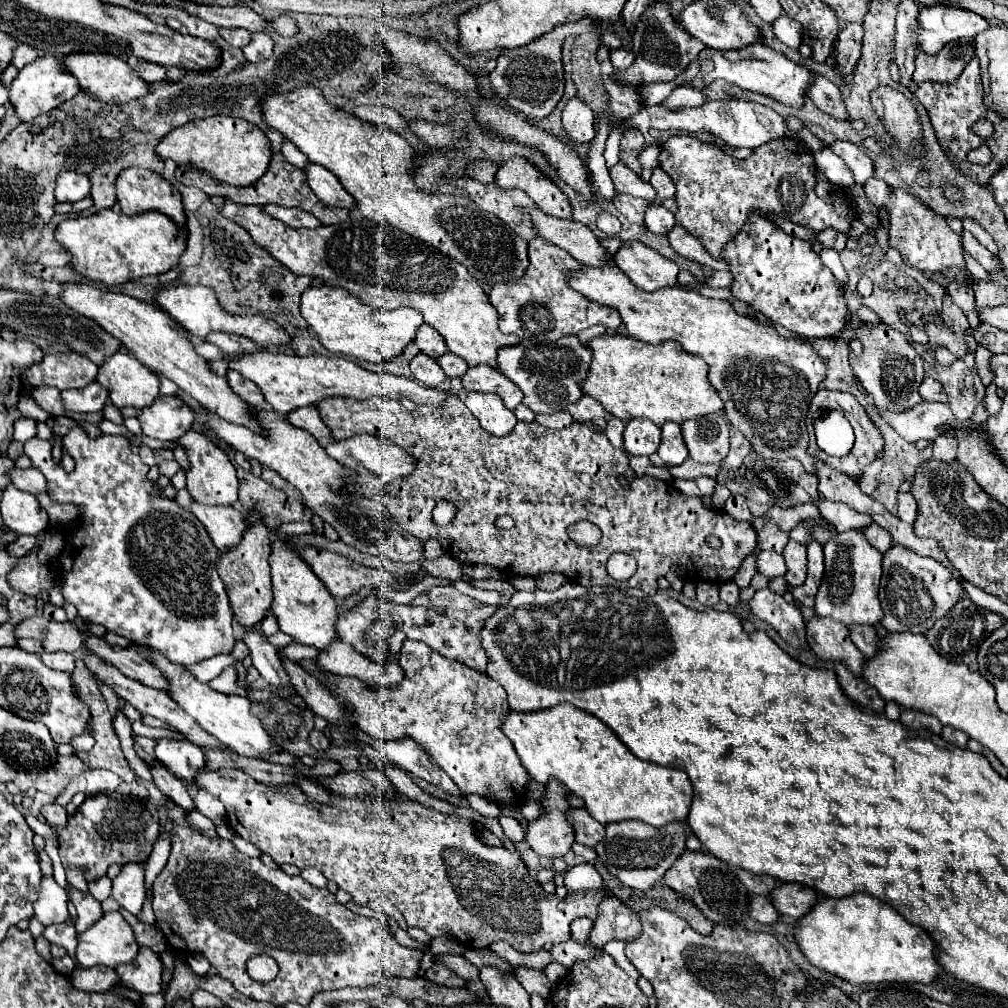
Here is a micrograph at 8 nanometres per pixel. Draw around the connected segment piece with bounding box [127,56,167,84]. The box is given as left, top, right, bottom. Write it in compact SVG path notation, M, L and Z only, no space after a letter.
M129 56L127 64L131 64L131 70L133 70L137 76L141 76L147 84L161 82L161 80L165 78L165 72L167 72L165 68L159 68L159 66L155 66L155 64L151 64L151 62L141 62L141 60L135 58L135 56Z

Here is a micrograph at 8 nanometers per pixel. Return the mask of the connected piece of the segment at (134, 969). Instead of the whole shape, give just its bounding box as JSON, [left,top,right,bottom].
[115,948,161,996]

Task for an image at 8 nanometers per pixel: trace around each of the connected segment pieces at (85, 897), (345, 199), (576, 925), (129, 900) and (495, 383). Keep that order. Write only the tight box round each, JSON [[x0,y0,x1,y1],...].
[[71,888,103,934],[305,162,353,208],[571,918,593,944],[111,864,145,914],[463,366,523,410]]

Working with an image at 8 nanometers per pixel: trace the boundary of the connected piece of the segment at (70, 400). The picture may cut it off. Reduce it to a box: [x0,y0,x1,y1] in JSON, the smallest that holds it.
[61,382,107,414]

